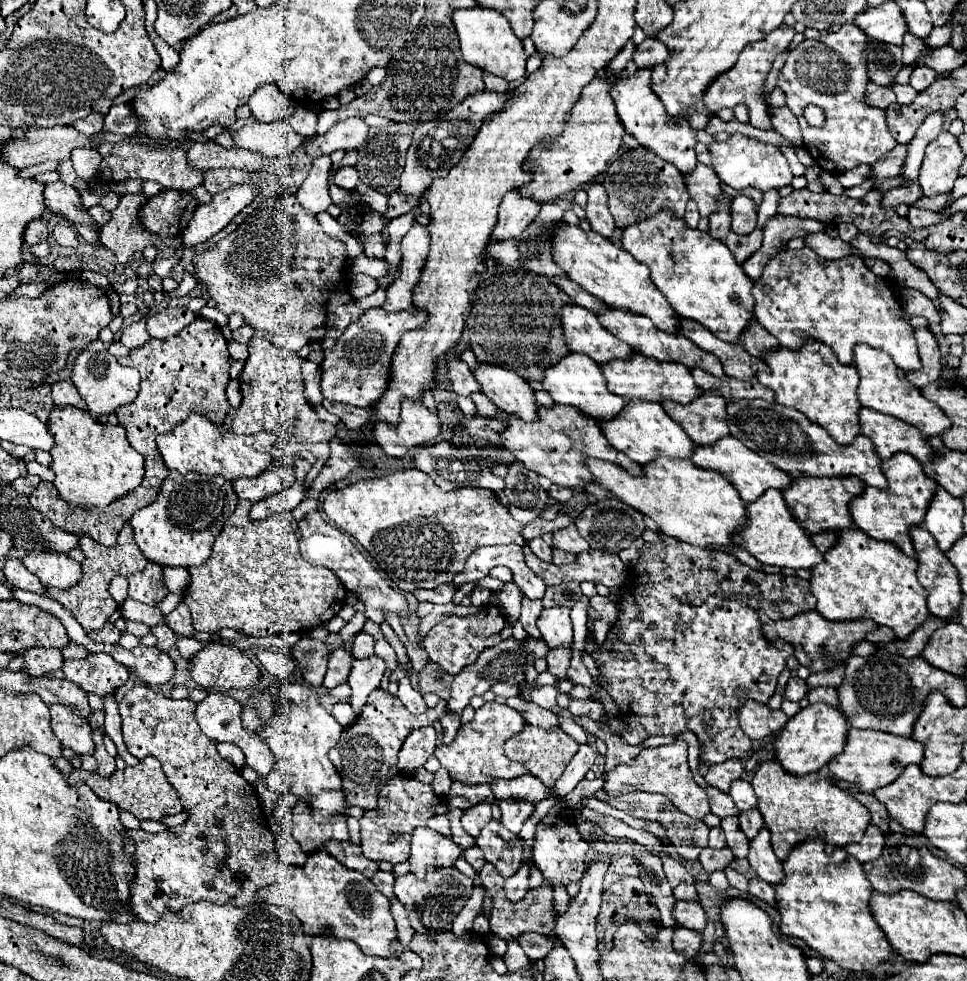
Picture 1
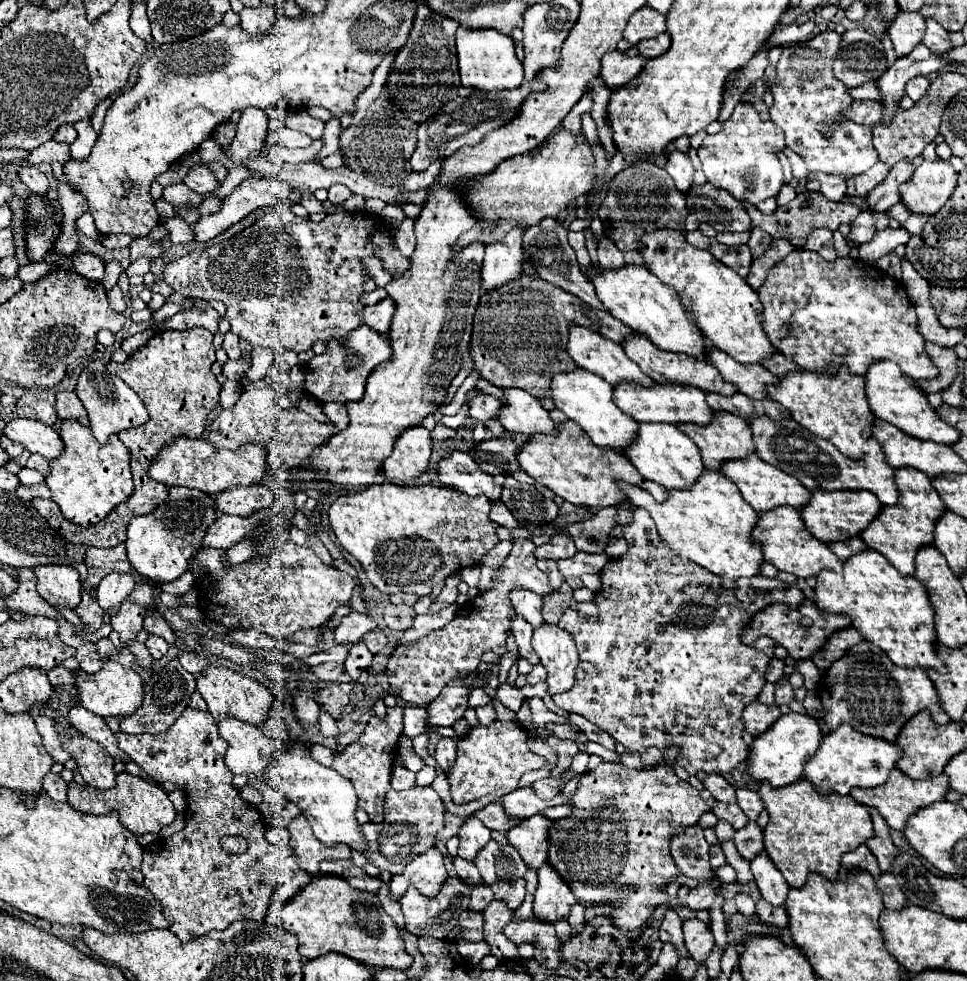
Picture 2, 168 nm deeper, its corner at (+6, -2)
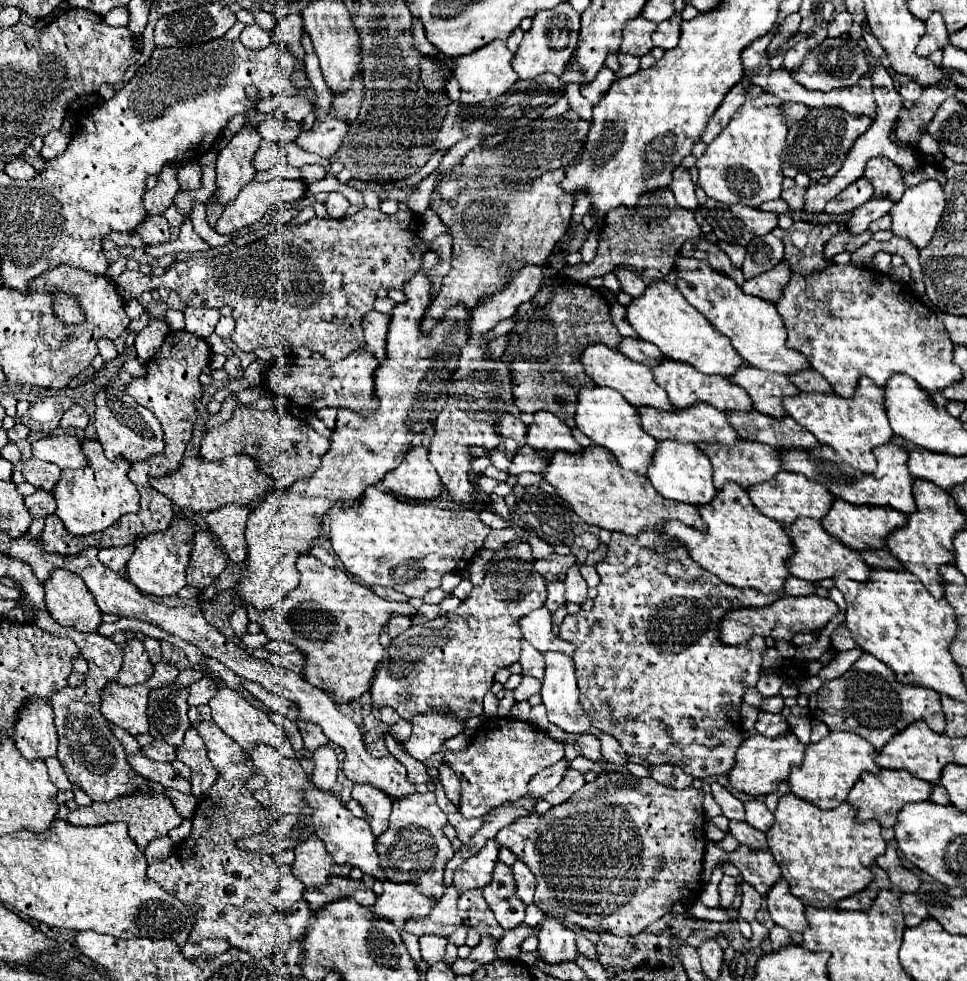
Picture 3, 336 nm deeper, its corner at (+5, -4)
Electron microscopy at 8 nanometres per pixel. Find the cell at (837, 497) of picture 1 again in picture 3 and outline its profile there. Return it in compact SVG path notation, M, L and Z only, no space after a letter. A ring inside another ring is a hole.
M836 499L832 509L828 511L828 515L822 519L824 529L842 539L842 543L846 543L848 547L856 549L856 551L866 551L866 549L886 549L886 537L904 527L908 523L908 517L896 509L888 509L888 507L872 507L872 505L852 505L846 503L842 499Z

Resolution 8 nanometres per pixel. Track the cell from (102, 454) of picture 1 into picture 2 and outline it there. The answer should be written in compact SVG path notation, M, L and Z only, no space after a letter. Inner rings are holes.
M75 419L63 421L59 435L65 447L57 459L51 459L51 473L45 477L47 487L51 489L51 499L59 505L67 521L83 527L95 525L115 505L127 501L127 497L133 493L133 477L129 465L131 451L119 441L117 435L111 437L107 445L99 445L91 429Z

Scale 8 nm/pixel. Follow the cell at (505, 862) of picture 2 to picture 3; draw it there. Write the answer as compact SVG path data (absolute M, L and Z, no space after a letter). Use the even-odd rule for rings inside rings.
M504 863L496 865L492 883L488 887L484 887L484 899L504 931L510 931L510 929L524 923L524 909L526 907L516 897L512 869L506 867Z

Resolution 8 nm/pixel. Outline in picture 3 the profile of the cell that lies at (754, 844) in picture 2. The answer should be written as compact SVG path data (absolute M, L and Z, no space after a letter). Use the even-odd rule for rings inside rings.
M740 845L734 853L730 853L730 863L740 869L740 875L746 883L750 883L762 897L782 879L780 867L772 859L770 851L754 851L746 845Z

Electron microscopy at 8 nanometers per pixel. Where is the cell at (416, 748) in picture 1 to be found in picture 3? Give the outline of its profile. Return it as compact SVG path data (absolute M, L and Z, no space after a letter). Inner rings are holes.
M298 651L286 653L286 655L272 653L272 655L266 657L266 661L268 661L268 663L272 661L274 665L280 665L280 667L284 667L284 669L292 669L292 671L296 671L298 675L300 675L302 669L304 669L304 657L302 657L302 653L298 653Z

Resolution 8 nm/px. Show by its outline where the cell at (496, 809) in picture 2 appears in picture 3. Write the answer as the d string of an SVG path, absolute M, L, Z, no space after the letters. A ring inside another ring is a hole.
M604 773L564 801L560 811L522 817L502 829L496 841L502 847L508 847L516 859L532 867L532 873L536 875L534 903L540 911L588 931L630 937L670 913L676 901L686 903L700 897L706 845L702 799L704 793L694 787L670 789L650 777L638 779L630 773Z

